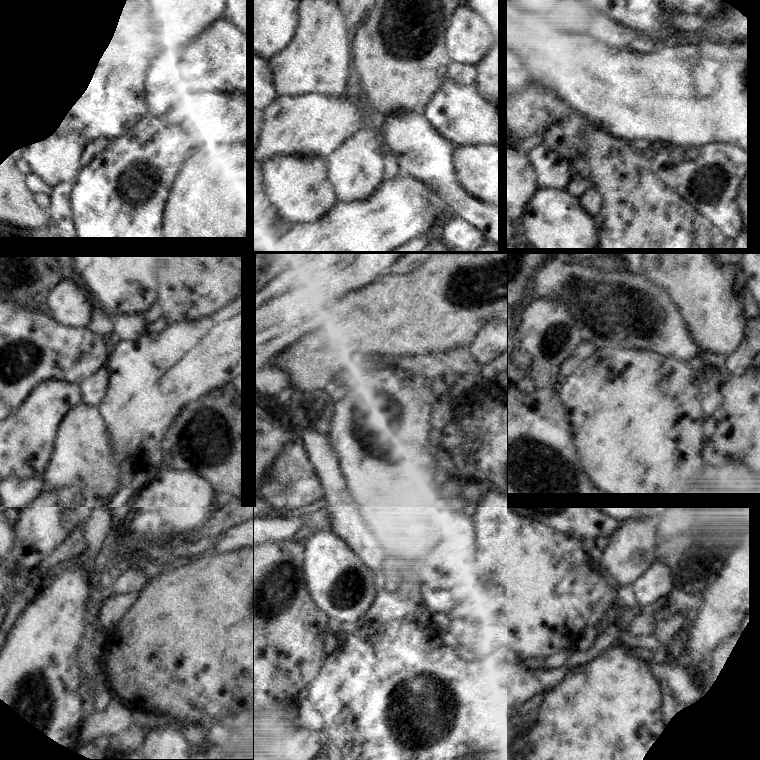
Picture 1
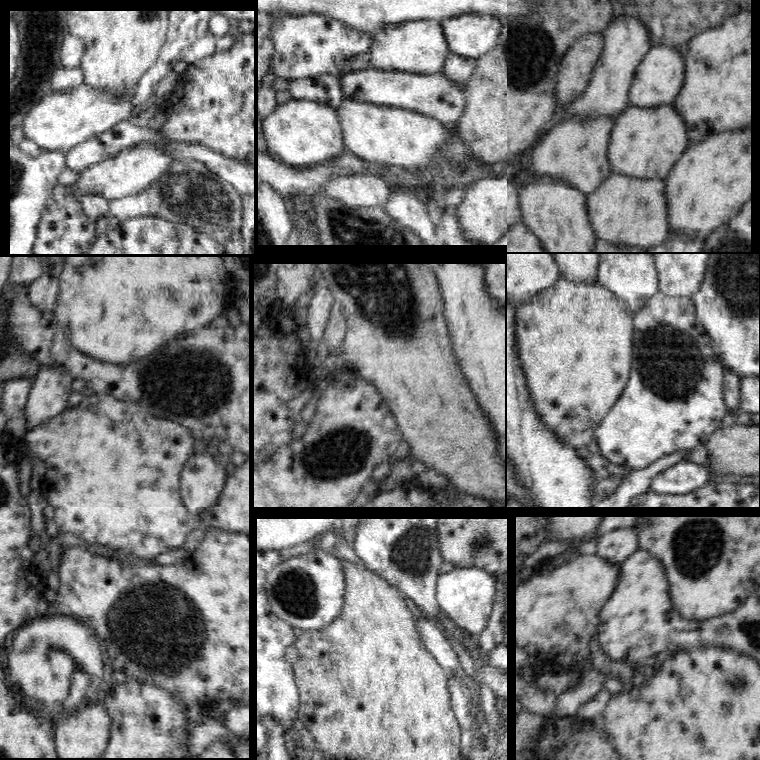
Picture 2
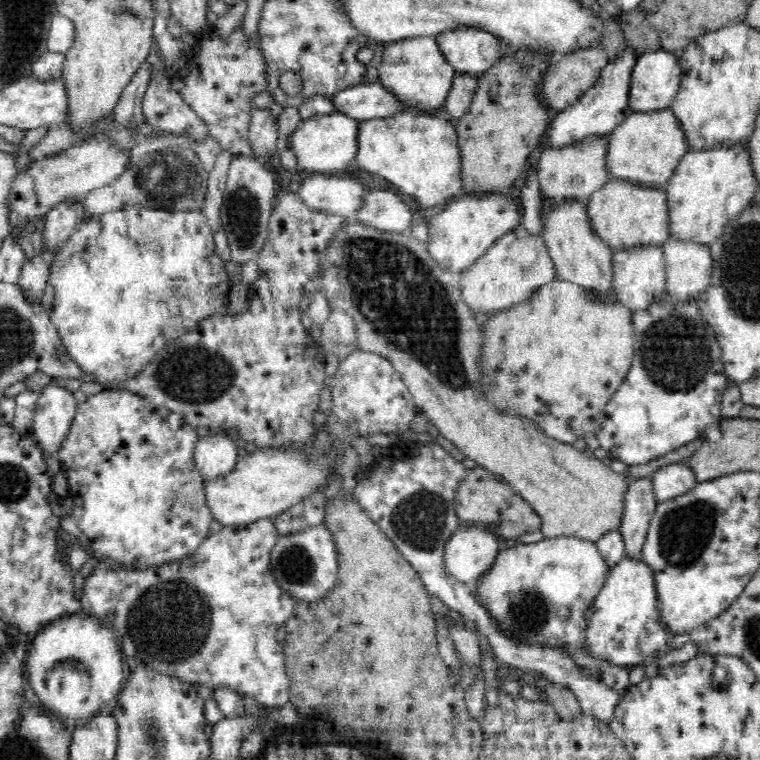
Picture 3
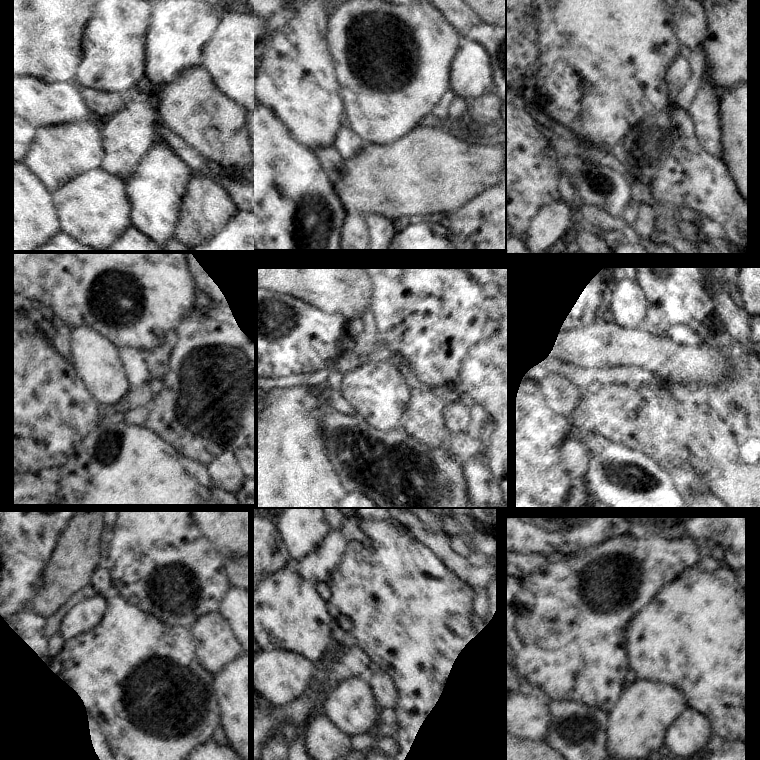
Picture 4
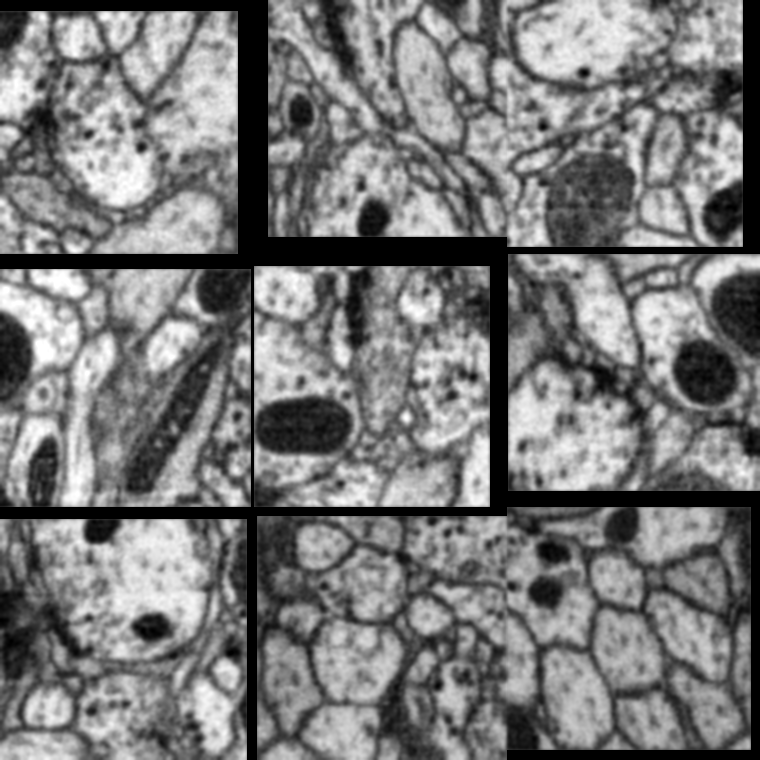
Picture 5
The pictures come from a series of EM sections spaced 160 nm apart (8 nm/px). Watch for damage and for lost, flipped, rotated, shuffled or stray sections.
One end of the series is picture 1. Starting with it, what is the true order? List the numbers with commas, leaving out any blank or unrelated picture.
1, 2, 3, 4, 5

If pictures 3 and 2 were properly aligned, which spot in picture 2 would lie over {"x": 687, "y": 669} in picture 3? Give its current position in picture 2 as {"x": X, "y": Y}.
{"x": 688, "y": 663}

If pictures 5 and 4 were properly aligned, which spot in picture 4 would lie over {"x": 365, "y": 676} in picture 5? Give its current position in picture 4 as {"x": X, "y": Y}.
{"x": 247, "y": 39}

